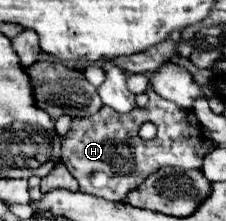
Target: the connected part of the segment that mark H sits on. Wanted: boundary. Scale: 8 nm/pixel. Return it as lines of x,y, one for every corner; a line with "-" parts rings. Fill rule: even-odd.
157,99
143,109
137,107
131,113
117,113
115,109
103,107
95,115
73,119
69,133
61,139
61,161
79,181
83,193
123,203
131,191
161,167
199,169
203,159
195,151
203,139
203,127
195,113
163,99
-
145,121
151,121
157,127
157,135
151,141
139,137
139,127

